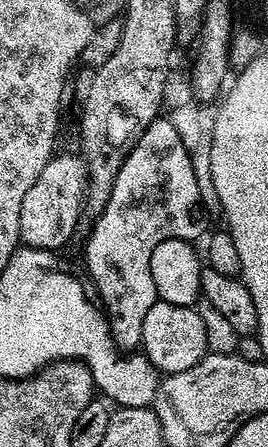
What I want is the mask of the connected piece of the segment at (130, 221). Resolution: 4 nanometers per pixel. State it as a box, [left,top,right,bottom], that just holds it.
[85,119,207,349]

